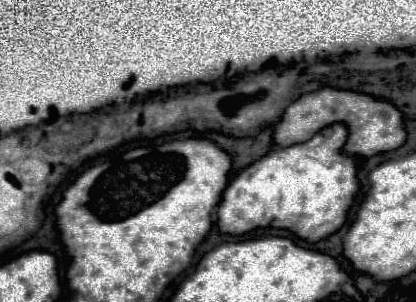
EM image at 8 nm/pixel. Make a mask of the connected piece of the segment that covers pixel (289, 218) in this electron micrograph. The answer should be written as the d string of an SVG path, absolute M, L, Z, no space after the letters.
M333 124L303 144L275 148L247 166L223 192L217 206L219 230L223 234L239 236L267 226L289 230L305 242L319 242L337 232L359 190L355 162L343 154L345 140L347 128L343 124Z

